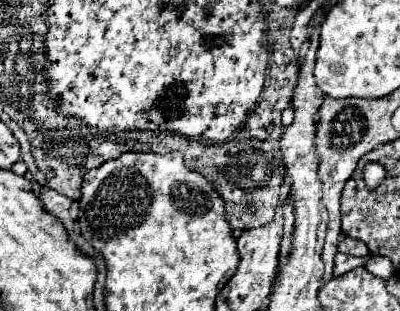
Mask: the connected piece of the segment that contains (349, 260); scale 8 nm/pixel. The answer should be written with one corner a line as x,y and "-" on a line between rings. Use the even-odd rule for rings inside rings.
337,254
337,256
335,256
335,266
333,266
333,276
341,276
341,274
351,272
351,270
357,268
357,266
363,266
367,258
369,258
369,256
357,258
357,256
349,256
349,254

